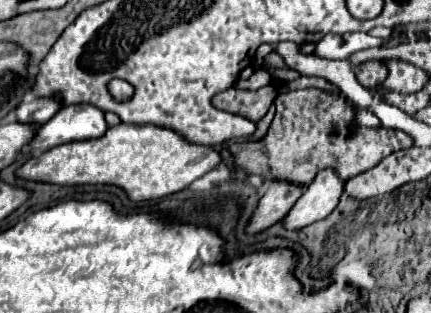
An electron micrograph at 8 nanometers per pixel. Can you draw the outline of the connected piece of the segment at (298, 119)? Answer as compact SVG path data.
M316 88L282 92L276 96L274 106L274 120L262 140L246 140L230 146L234 168L246 176L260 176L262 180L268 176L290 184L308 186L320 170L332 168L340 180L350 180L352 176L374 168L388 154L412 146L412 138L398 130L386 130L386 134L382 134L382 128L358 128L348 138L334 136L334 128L348 126L354 112L340 96L326 94Z

